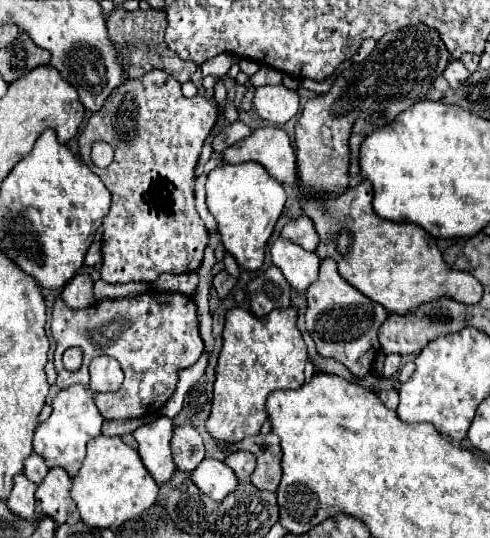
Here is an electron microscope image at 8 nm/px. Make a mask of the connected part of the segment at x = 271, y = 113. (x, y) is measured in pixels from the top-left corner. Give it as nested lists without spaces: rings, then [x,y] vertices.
[[[261,86],[255,90],[253,108],[273,124],[285,124],[299,112],[299,94],[285,86]]]

